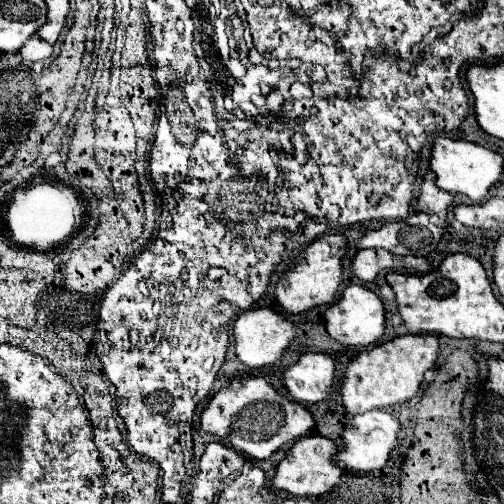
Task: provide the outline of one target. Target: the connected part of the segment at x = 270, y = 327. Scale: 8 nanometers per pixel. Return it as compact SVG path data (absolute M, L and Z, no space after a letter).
M253 308L237 316L231 336L237 358L249 368L263 368L281 360L283 352L289 348L291 340L295 338L295 324L285 320L283 314L273 308Z

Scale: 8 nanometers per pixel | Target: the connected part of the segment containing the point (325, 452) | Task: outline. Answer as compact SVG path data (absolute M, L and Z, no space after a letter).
M321 436L299 438L289 448L285 458L277 464L271 484L279 490L289 492L291 496L301 496L301 498L321 496L321 494L329 492L337 484L337 480L341 478L341 468L335 464L335 452L337 452L335 444L327 438L321 438Z

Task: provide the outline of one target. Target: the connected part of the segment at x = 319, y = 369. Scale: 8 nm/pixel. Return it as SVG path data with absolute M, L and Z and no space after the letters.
M301 354L301 358L283 370L281 380L289 400L297 404L315 404L329 396L335 374L335 362L327 354Z

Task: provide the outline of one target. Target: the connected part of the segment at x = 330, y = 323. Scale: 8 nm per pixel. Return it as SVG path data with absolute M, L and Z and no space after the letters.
M351 284L343 290L341 298L323 312L323 324L327 334L345 346L371 346L385 332L383 304L375 292L367 290L361 284Z

